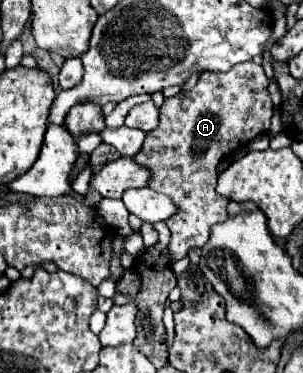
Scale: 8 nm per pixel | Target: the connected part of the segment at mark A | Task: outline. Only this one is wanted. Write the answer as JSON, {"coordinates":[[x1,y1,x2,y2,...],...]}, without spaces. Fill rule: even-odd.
{"coordinates":[[245,61,227,73,201,73,193,89,163,101,159,127,145,135,143,147,133,159,153,171,149,187,165,193,179,205,179,217,167,221,171,231,167,247,171,263,183,259,191,247,203,247,209,229,227,219,229,199,215,191,215,171,223,157,267,133,273,115,267,85,269,79,263,67,255,61]]}

